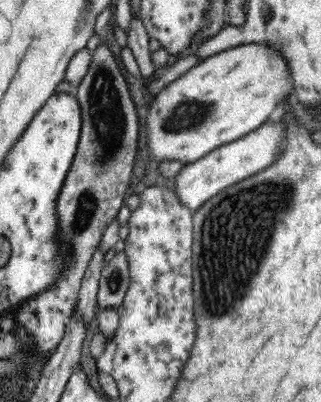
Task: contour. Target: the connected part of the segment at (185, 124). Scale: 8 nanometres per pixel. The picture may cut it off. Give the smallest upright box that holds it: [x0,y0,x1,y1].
[145,44,293,165]

